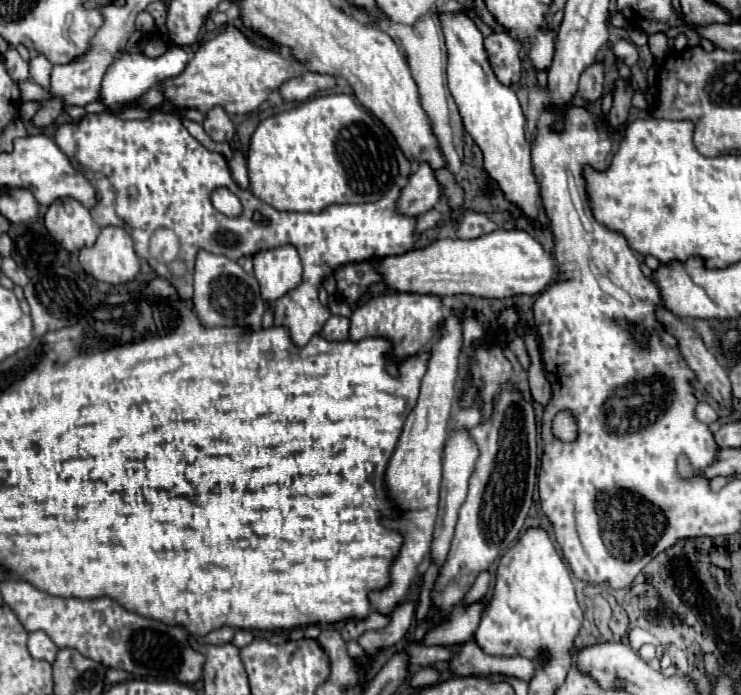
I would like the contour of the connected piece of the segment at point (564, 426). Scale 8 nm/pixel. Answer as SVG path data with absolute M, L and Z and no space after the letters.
M571 411L557 413L551 429L553 429L555 437L561 441L573 441L577 437L577 425L575 425L575 417Z

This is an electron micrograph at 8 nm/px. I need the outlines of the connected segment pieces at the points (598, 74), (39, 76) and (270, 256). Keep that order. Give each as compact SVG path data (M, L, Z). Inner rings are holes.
M593 63L579 81L579 95L587 101L593 103L603 95L603 63Z
M35 55L31 61L29 61L29 77L41 85L41 87L47 87L49 85L49 71L51 71L51 63L43 57L43 55Z
M283 245L261 251L253 257L255 279L259 281L263 299L275 301L301 283L301 259L295 247Z

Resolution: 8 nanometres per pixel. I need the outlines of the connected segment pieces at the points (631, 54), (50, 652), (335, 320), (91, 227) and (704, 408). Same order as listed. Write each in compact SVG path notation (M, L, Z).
M617 41L615 47L613 47L617 59L621 59L625 65L633 67L637 63L637 47L631 43L631 41Z
M43 631L29 633L27 647L29 647L31 657L35 657L35 659L43 659L43 661L49 661L49 663L55 661L55 655L57 655L57 651L59 651L57 645L55 645L55 643L47 637L47 633L43 633Z
M331 315L329 321L325 323L321 337L327 337L327 341L347 341L349 337L349 319Z
M63 197L49 205L45 213L45 227L53 239L67 251L91 247L97 241L99 227L93 223L87 207L71 197Z
M699 403L697 409L695 409L695 415L697 415L697 419L703 421L705 425L717 421L717 413L715 413L715 409L713 409L711 405L707 405L707 403Z

